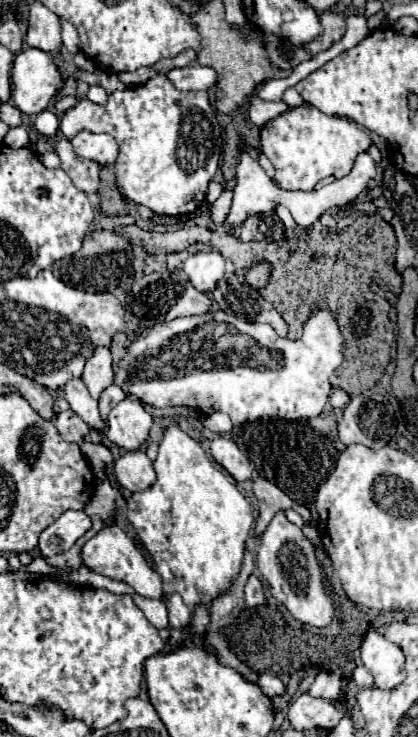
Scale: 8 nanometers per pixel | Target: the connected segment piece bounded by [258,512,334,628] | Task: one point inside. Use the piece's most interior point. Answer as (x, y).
(286, 559)

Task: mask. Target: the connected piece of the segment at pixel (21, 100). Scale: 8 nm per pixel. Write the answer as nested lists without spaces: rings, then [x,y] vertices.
[[[24,48],[12,66],[14,106],[24,114],[40,114],[62,84],[56,58],[38,48]]]

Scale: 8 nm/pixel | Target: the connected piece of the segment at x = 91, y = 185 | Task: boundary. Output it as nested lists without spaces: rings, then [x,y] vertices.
[[[60,138],[58,144],[56,144],[56,154],[60,156],[60,162],[62,162],[62,170],[70,176],[72,184],[80,190],[84,190],[86,194],[92,194],[98,190],[98,172],[100,172],[100,164],[92,162],[92,160],[84,160],[80,158],[70,140],[66,138]]]

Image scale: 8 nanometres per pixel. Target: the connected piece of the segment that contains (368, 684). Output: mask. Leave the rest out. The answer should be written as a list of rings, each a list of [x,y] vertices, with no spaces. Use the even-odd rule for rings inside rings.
[[[358,666],[358,668],[354,670],[352,680],[354,680],[356,686],[360,686],[360,688],[372,688],[372,686],[374,686],[374,678],[372,678],[372,674],[370,674],[364,666]]]

